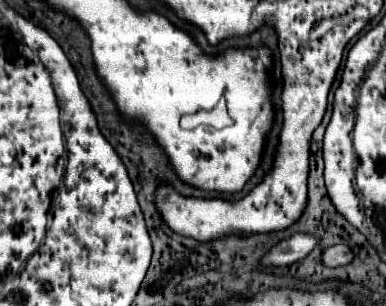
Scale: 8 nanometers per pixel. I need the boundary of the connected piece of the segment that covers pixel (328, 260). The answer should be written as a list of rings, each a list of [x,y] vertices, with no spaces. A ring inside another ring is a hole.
[[[334,245],[324,251],[322,263],[326,267],[338,267],[338,265],[348,265],[354,259],[354,253],[350,251],[348,245]]]

